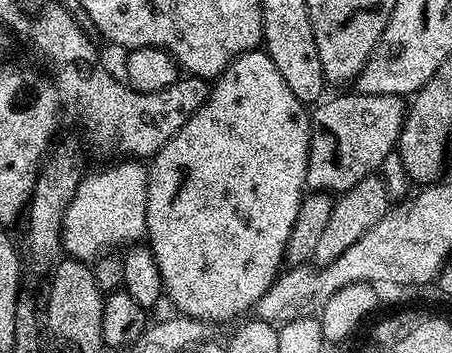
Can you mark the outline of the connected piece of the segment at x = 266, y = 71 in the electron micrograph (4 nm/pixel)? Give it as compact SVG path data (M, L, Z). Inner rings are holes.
M259 47L247 53L241 53L234 59L232 64L213 82L210 98L203 105L198 106L197 111L186 120L184 127L180 127L180 131L176 131L176 135L172 135L172 139L168 139L168 143L164 143L164 147L160 147L160 151L154 154L148 165L150 178L148 179L146 237L148 248L154 253L156 267L162 276L165 296L168 301L170 297L171 303L178 308L175 310L181 316L211 323L234 320L237 322L239 318L246 315L241 313L246 313L249 309L251 312L257 306L258 300L270 290L283 268L288 237L292 235L292 227L296 223L296 215L300 211L300 203L304 190L307 188L306 168L309 150L310 113L307 106L300 99L296 99L296 95L292 95L288 83L284 83L280 70L276 68L276 63L272 63L265 48Z

